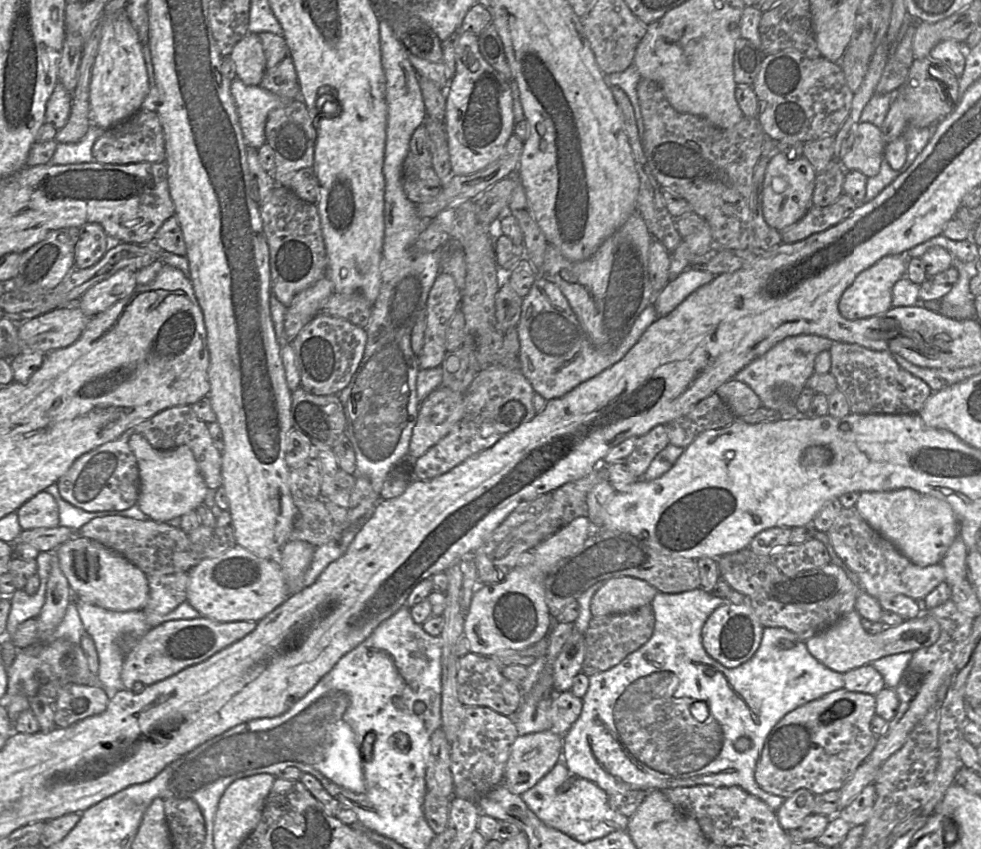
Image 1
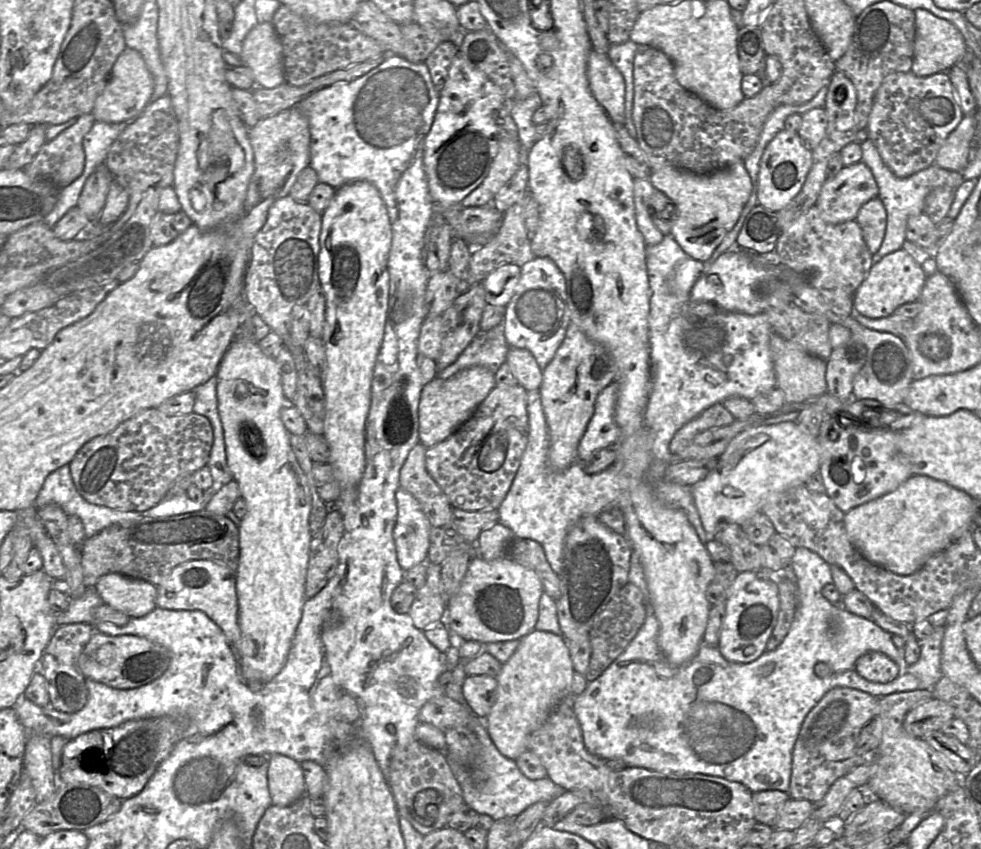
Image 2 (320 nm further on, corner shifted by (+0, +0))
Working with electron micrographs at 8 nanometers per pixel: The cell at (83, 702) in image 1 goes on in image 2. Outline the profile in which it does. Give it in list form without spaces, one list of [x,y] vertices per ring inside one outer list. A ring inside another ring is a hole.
[[[71,623],[57,626],[43,651],[39,668],[47,680],[49,705],[61,712],[75,713],[81,710],[88,700],[85,677],[78,668],[78,659],[94,631],[89,623]]]

